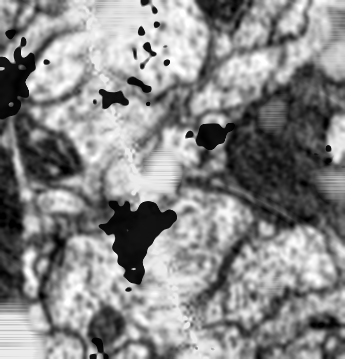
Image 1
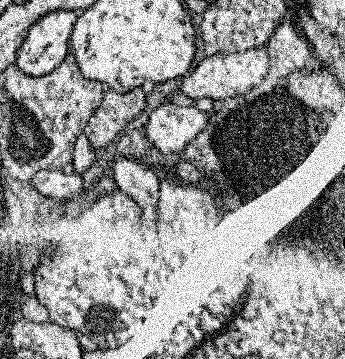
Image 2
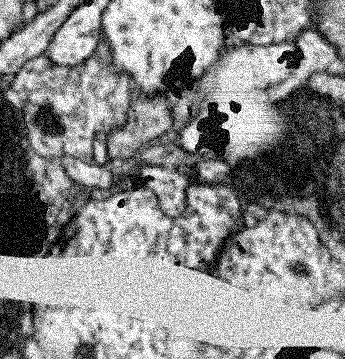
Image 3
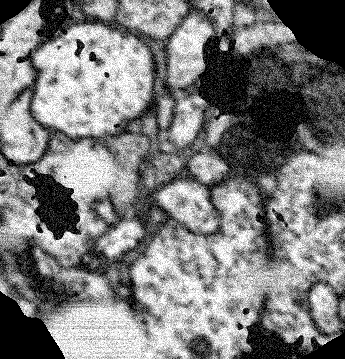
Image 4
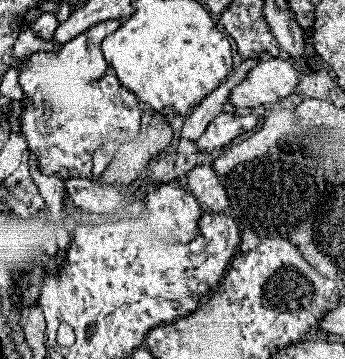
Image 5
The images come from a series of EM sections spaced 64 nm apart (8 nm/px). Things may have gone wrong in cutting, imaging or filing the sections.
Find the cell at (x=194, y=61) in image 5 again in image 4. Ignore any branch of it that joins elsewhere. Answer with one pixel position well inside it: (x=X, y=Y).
(x=93, y=81)

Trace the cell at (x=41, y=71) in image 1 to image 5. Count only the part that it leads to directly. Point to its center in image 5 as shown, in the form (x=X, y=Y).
(x=80, y=58)

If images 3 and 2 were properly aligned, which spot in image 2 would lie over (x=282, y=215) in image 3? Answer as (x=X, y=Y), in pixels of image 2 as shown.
(x=280, y=247)

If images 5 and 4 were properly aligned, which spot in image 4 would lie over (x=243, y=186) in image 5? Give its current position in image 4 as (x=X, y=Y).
(x=234, y=148)

